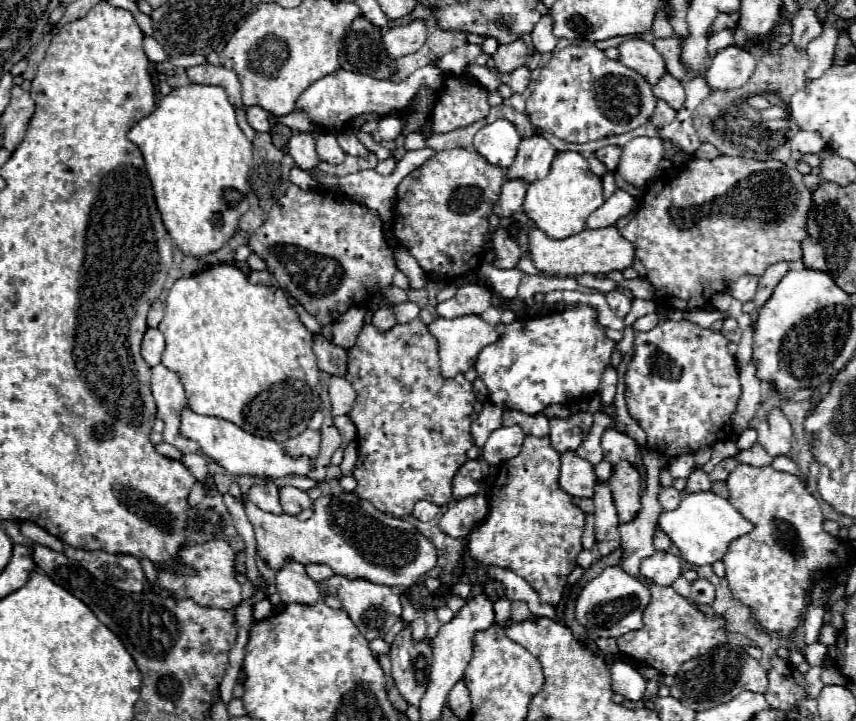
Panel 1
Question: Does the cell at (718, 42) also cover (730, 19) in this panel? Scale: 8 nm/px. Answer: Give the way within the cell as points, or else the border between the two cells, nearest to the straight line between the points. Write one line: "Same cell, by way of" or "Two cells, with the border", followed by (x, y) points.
Two cells, with the border (708, 37), (714, 36), (715, 34), (717, 34), (717, 32), (721, 32), (721, 30), (727, 29), (737, 31)

